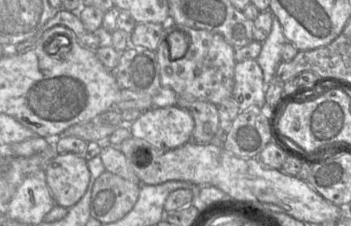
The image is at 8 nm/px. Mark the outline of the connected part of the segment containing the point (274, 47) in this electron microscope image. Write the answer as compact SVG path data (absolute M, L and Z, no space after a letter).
M274 16L271 32L262 42L261 52L256 59L264 74L265 87L274 78L276 69L282 61L282 50L286 42L282 26Z

